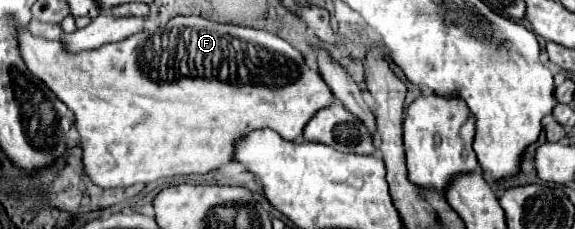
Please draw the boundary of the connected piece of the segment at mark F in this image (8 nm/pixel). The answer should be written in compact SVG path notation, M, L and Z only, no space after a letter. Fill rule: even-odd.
M175 17L167 23L165 31L155 31L153 35L143 31L137 33L125 41L119 43L107 43L99 49L91 49L87 53L63 53L63 47L53 47L53 41L47 41L45 37L35 37L27 27L23 27L23 33L19 33L19 51L27 65L27 69L39 77L51 91L75 113L75 125L83 139L83 165L85 173L91 177L91 181L99 187L127 187L133 183L151 183L161 177L173 177L173 175L205 175L221 165L231 163L231 149L235 149L235 141L239 137L245 137L247 133L255 129L273 129L287 141L297 141L303 135L303 129L307 121L327 105L333 105L335 97L329 89L329 85L323 81L317 67L309 67L303 59L303 55L293 49L289 43L279 39L273 33L257 31L251 27L237 27L237 25L221 25L207 21L203 17Z

